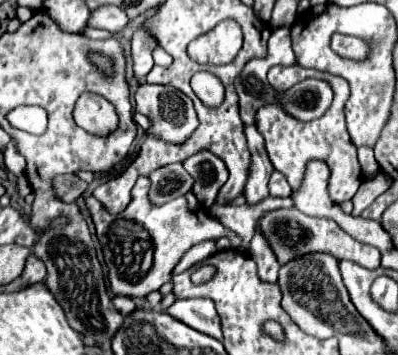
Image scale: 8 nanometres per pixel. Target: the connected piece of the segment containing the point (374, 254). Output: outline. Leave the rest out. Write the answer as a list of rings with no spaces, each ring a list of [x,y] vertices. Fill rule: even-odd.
[[[297,207],[275,209],[275,211],[265,213],[257,223],[257,231],[267,239],[279,265],[287,265],[289,261],[303,257],[303,255],[311,255],[311,253],[329,253],[337,261],[347,259],[347,261],[353,261],[367,269],[377,269],[379,261],[381,261],[381,253],[375,247],[355,241],[335,221],[323,219],[323,217],[309,217],[309,215],[301,213]]]

